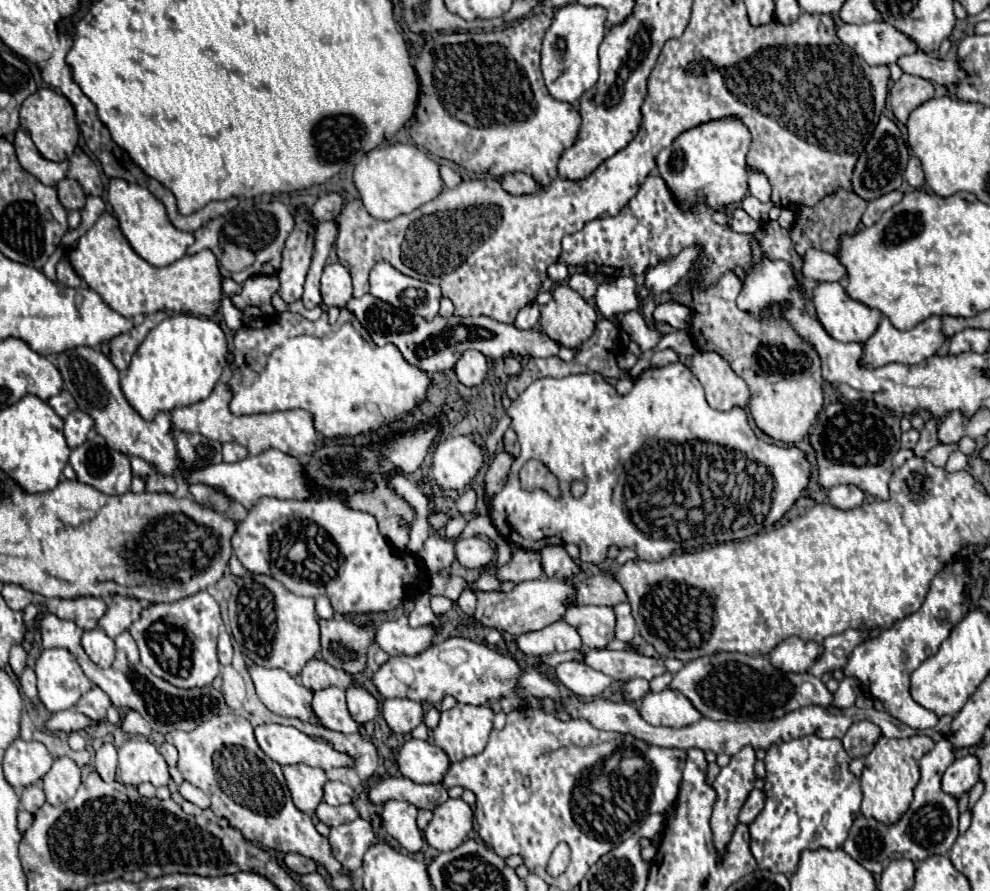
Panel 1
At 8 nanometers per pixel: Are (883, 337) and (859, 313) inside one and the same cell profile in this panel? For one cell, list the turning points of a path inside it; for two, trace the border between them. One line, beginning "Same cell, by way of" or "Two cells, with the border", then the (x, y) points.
Two cells, with the border (863, 344), (877, 330), (878, 324), (880, 323), (881, 315)

